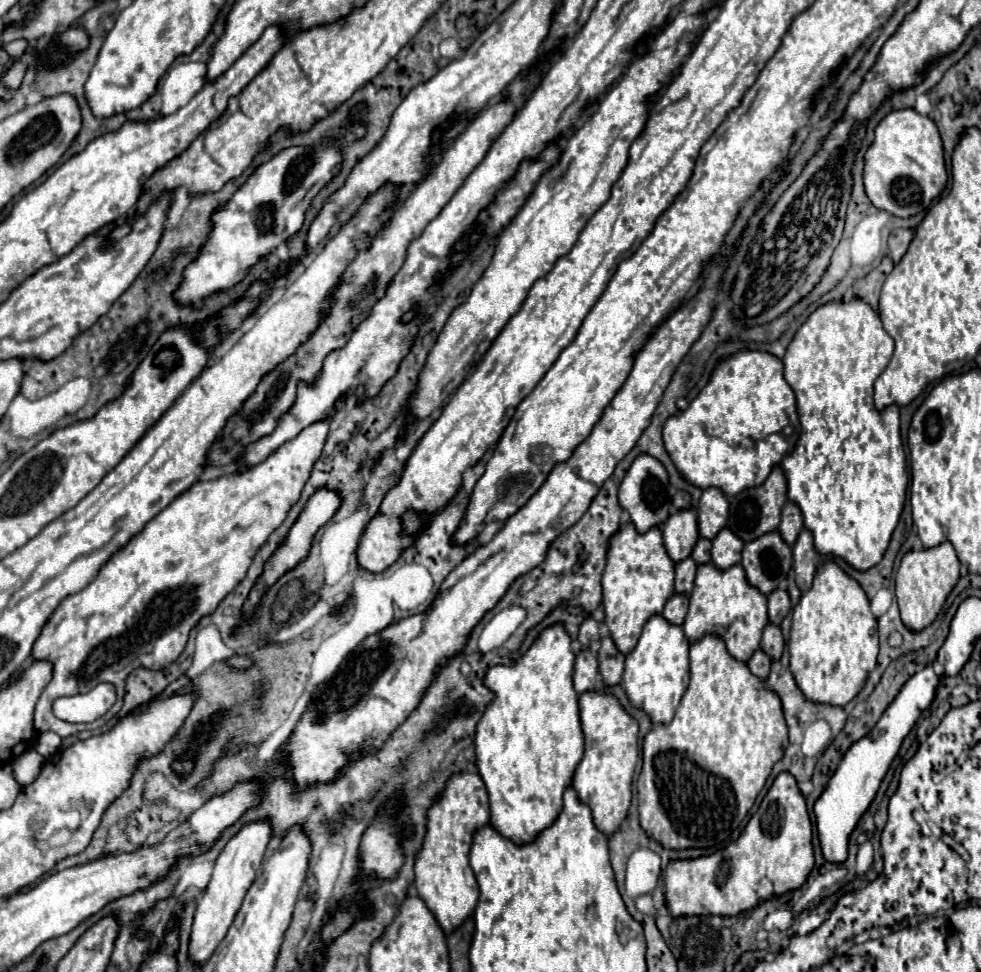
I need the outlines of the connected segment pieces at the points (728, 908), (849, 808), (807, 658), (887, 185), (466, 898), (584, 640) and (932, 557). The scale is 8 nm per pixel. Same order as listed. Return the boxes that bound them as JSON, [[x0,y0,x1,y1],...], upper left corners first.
[[664,771,812,917],[814,667,938,863],[788,559,878,705],[864,107,946,217],[414,771,490,933],[578,615,600,647],[896,541,960,629]]

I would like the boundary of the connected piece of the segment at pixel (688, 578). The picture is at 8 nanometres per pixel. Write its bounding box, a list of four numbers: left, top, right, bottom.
[676,557,696,595]

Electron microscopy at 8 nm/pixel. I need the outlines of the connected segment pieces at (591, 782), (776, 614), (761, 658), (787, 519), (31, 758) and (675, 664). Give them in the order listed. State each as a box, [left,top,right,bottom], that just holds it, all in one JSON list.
[[572,691,638,835],[768,589,792,625],[748,649,772,679],[780,501,804,545],[12,749,44,787],[622,615,688,723]]

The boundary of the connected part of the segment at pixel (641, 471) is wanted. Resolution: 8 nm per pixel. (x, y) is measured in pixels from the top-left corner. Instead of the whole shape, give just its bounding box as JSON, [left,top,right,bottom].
[618,453,674,533]

